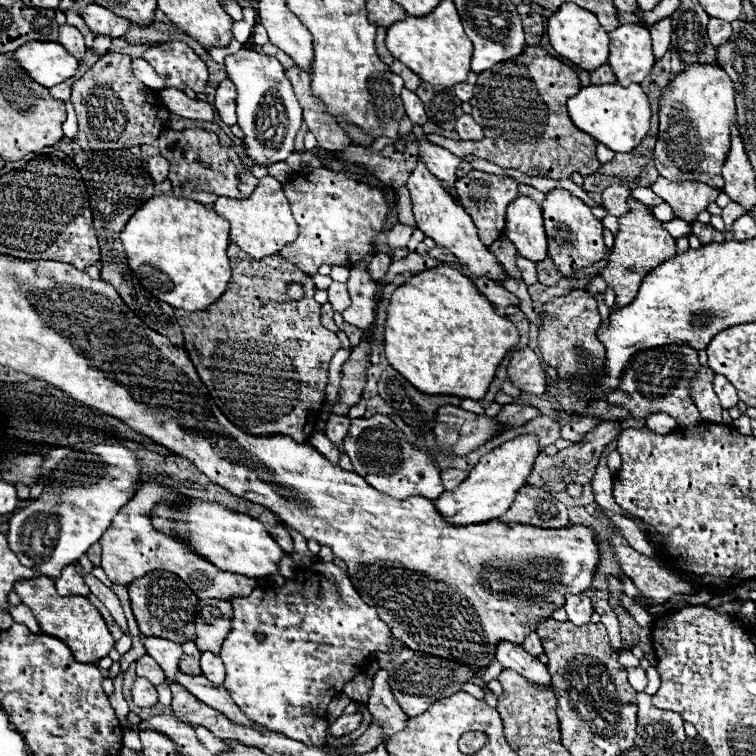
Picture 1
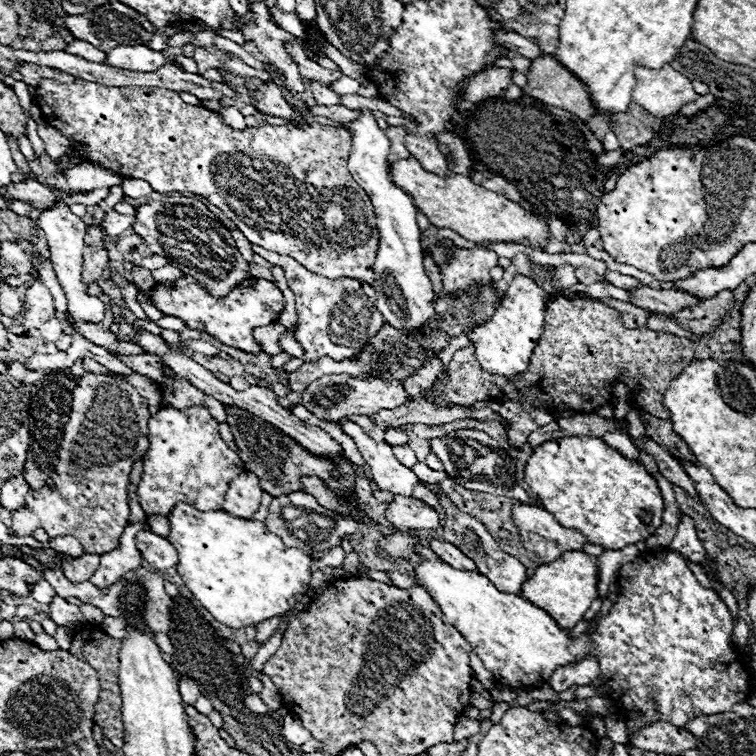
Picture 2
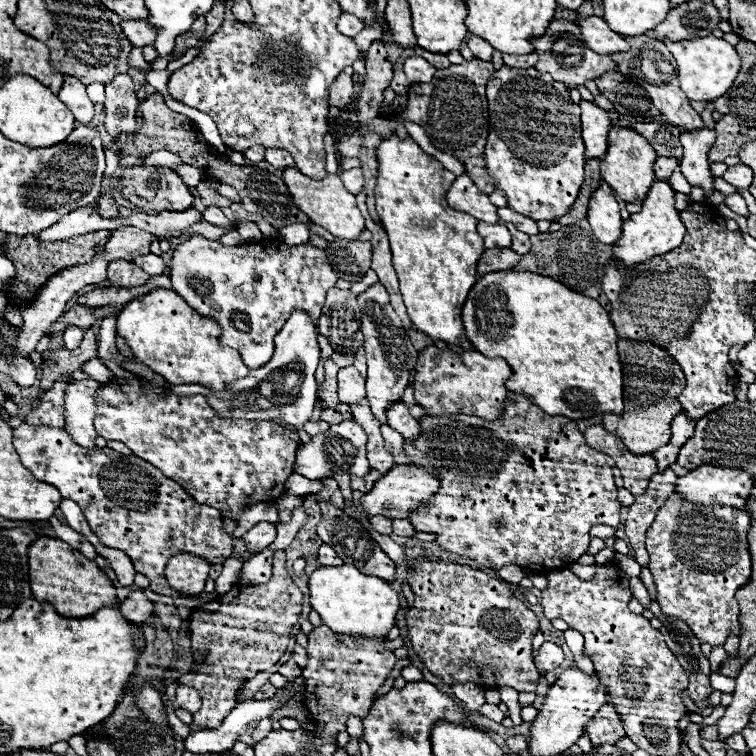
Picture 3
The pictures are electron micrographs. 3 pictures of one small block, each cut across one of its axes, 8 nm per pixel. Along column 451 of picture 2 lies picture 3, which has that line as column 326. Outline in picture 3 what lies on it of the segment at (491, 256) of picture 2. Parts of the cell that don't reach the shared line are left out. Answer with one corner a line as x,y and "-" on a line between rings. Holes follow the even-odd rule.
192,236
184,244
174,250
170,262
170,276
174,290
202,316
214,318
220,328
220,344
236,348
242,354
242,360
248,368
264,366
274,354
274,336
280,332
288,314
292,310
308,310
314,322
318,322
320,310
326,300
326,292
334,286
338,276
330,268
326,260
326,252
312,244
288,246
280,240
260,240
260,242
246,242
242,246
222,246
216,240
208,240
204,236

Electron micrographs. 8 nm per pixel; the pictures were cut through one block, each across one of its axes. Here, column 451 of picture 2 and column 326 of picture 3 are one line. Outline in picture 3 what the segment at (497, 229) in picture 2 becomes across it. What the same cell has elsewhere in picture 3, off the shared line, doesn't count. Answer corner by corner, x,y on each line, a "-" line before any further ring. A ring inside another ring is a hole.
286,168
282,174
282,180
286,182
294,204
305,214
308,214
308,218
314,224
328,228
336,238
356,240
362,234
362,230
366,230
364,218
356,206
356,196
344,188
338,174
328,174
322,180
312,180
308,176
304,176
298,168

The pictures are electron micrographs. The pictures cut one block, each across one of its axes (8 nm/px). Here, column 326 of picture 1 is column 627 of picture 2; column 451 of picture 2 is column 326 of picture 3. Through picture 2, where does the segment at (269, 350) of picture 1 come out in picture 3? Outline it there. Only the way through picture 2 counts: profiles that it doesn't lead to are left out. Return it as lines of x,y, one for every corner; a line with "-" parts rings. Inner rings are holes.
326,360
324,364
324,370
326,370
326,380
322,382
322,386
318,388
318,398
328,406
338,406
338,396
336,396
336,372
338,372
338,366
332,362
332,360

